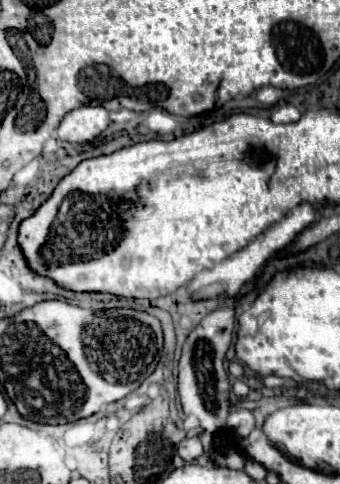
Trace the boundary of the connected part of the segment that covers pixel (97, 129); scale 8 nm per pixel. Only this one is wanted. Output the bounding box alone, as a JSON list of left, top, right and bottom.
[58,107,110,143]

